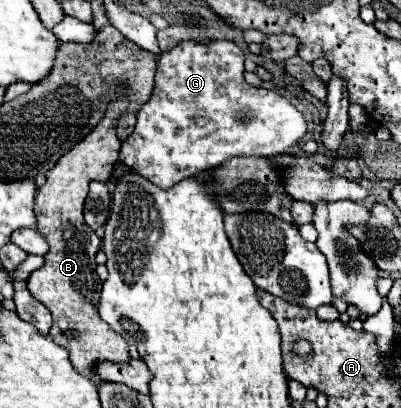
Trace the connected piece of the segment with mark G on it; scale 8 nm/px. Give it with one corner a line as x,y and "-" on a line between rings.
184,41
158,57
154,91
138,111
132,135
122,141
120,163
150,179
158,187
168,189
186,177
212,171
232,157
280,155
298,145
308,131
304,113
276,91
248,85
244,81
244,61
242,49
232,41
210,41
210,45

